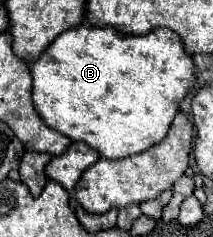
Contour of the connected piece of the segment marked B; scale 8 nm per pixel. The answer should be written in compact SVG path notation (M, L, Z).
M75 26L59 34L31 64L33 106L39 118L71 142L85 142L101 158L127 158L161 142L179 112L179 104L193 86L195 66L183 50L181 38L169 28L153 28L143 36L121 36L115 28Z

